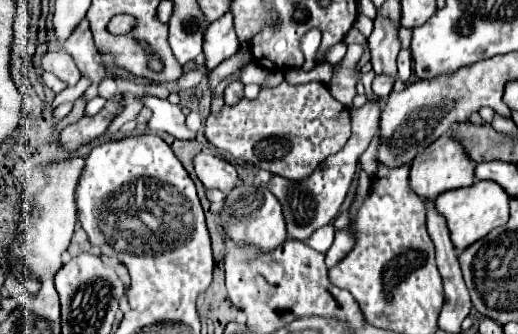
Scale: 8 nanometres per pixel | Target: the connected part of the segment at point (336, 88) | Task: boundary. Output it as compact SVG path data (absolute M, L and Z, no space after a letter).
M358 43L348 45L348 53L346 53L344 61L334 67L334 75L332 75L330 83L328 83L328 89L330 89L332 97L338 99L346 107L352 105L352 99L356 95L356 91L354 91L354 85L358 83L356 65L358 65L358 61L362 57L362 51L364 51L364 47L358 45Z

